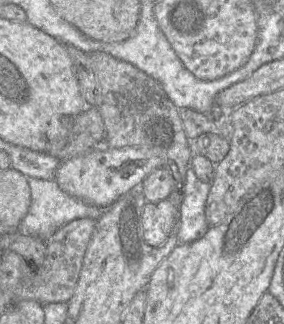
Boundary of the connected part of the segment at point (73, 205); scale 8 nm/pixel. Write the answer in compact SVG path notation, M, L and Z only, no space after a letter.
M27 177L31 189L31 205L28 213L21 221L17 230L23 235L32 235L41 239L47 239L57 229L70 221L80 218L92 218L97 220L106 208L89 204L74 198L60 189L57 182L34 177Z

